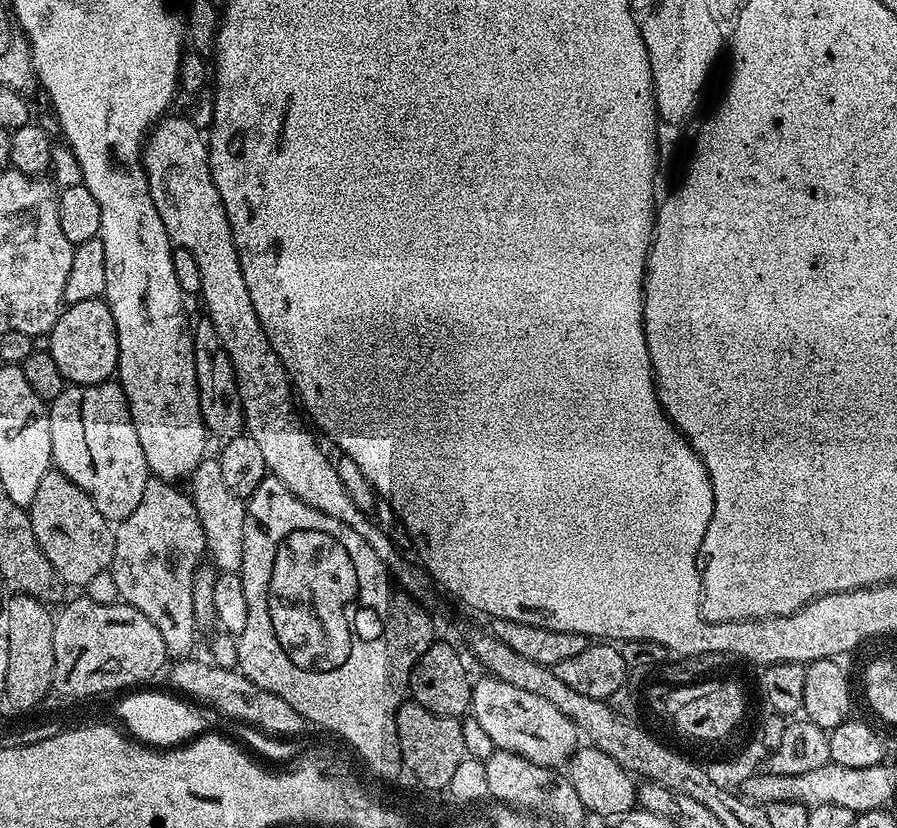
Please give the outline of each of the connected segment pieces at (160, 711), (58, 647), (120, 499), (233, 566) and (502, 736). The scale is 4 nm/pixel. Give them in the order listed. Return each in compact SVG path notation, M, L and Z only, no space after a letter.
M134 690L127 693L118 704L116 710L123 729L139 743L152 748L173 748L201 735L206 722L216 718L215 711L210 708L201 708L189 699L174 695L148 690Z
M80 594L77 600L72 600L65 606L61 612L57 611L54 616L56 625L54 626L54 674L52 675L52 683L55 691L64 697L74 698L74 696L100 696L103 692L116 692L119 688L122 690L132 690L143 680L148 680L160 667L165 667L164 659L169 659L170 653L166 642L162 642L162 634L158 630L158 626L154 626L154 622L150 622L150 618L146 618L146 614L142 614L134 606L117 602L115 604L103 604L102 602L94 602L87 594Z
M105 382L65 387L64 391L58 394L58 398L51 401L48 417L53 465L73 480L110 522L119 522L134 514L138 502L142 502L142 490L146 490L150 473L146 454L142 454L142 442L138 442L138 430L128 409L128 399L119 383Z
M208 456L201 460L192 473L188 486L199 521L202 522L205 547L212 562L220 572L237 572L241 568L244 553L245 501L236 496L222 481L221 464L217 457Z
M494 676L487 677L482 680L477 679L473 683L470 712L471 715L474 714L477 724L493 743L492 745L496 748L508 749L544 767L561 765L577 747L576 735L578 735L578 729L573 720L569 719L554 704L550 704L542 696L526 692L522 688L516 688L516 686L512 686L512 684L508 684Z

